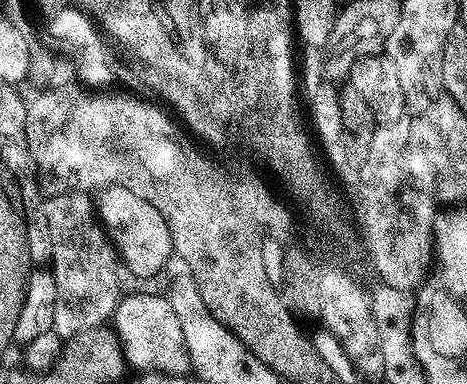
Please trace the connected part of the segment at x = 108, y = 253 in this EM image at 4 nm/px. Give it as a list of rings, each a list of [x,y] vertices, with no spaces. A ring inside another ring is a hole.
[[[57,191],[54,197],[42,200],[40,220],[43,222],[45,237],[49,240],[49,261],[51,272],[55,279],[57,298],[53,301],[52,332],[57,332],[61,339],[68,339],[79,335],[79,331],[96,329],[104,326],[117,310],[117,303],[123,296],[117,279],[119,258],[113,247],[113,242],[105,236],[101,222],[97,220],[94,202],[90,194],[85,191]]]

